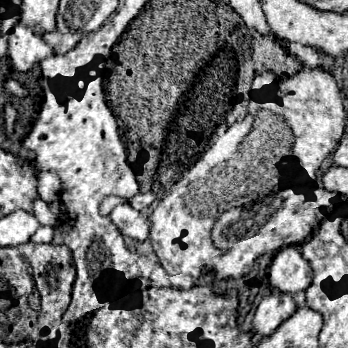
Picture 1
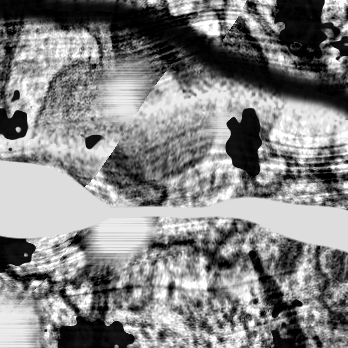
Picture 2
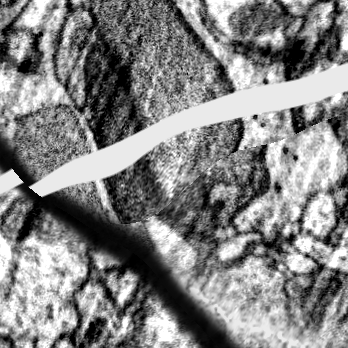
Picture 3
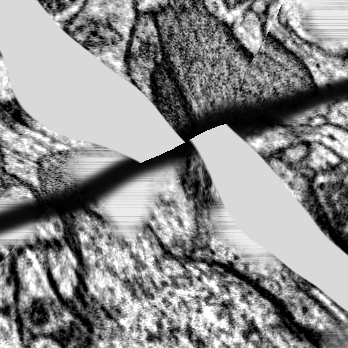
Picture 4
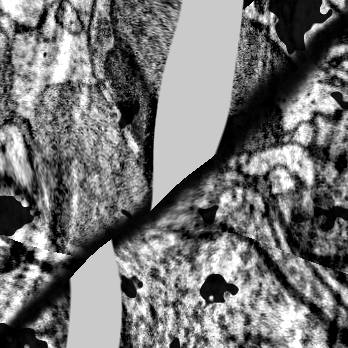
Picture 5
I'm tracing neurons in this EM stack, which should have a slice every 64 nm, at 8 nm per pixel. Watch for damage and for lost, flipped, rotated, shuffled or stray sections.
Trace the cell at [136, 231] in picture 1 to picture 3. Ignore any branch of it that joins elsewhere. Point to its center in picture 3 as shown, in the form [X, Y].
[234, 248]

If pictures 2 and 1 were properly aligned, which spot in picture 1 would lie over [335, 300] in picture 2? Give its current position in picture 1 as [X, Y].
[51, 303]

